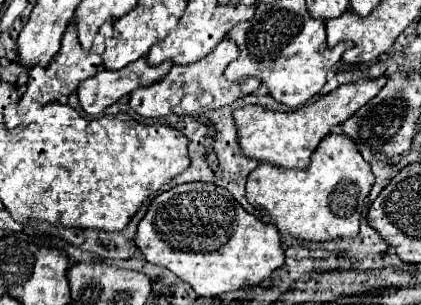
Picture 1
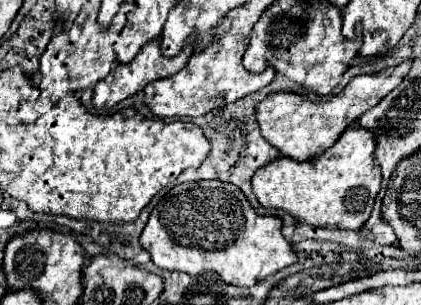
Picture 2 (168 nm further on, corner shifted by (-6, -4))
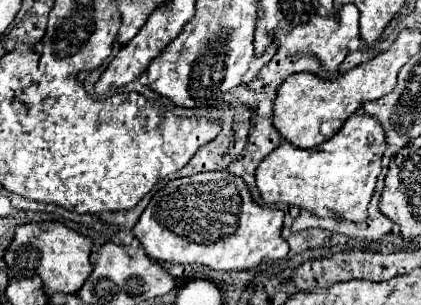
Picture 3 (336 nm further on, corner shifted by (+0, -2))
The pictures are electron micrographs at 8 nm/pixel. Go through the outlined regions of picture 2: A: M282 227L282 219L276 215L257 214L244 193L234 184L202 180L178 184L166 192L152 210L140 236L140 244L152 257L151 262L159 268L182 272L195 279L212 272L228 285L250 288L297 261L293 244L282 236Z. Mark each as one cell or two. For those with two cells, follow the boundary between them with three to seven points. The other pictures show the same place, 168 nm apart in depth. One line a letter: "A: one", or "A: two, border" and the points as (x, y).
A: one

